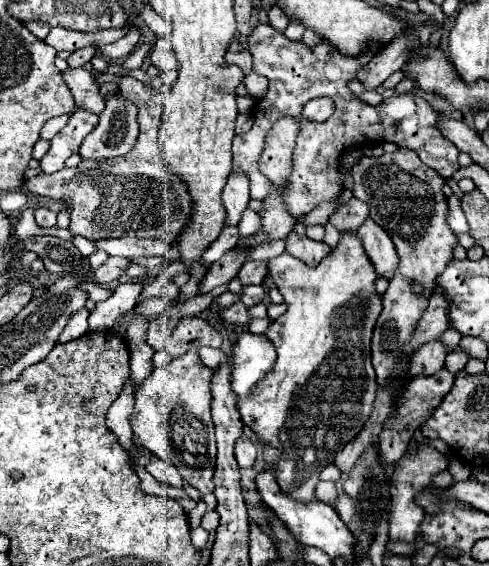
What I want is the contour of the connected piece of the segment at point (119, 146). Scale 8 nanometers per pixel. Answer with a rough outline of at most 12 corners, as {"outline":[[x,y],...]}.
{"outline":[[120,91],[106,99],[84,159],[120,157],[136,145],[138,107]]}

